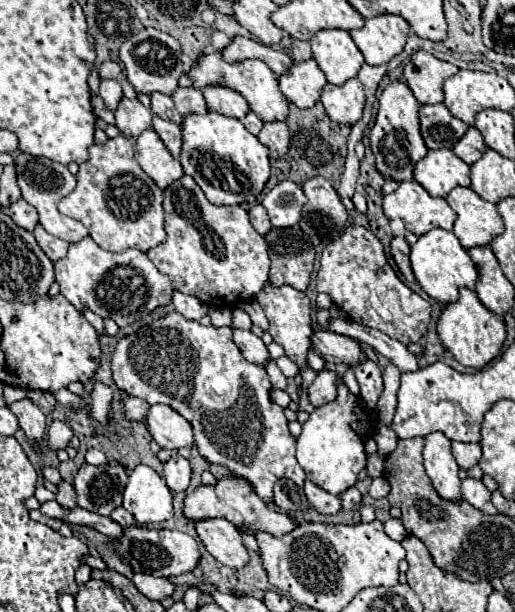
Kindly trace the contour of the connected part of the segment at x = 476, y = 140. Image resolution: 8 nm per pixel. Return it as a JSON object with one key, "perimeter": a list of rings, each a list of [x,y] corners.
{"perimeter":[[[470,127],[466,131],[466,135],[458,141],[458,145],[454,147],[454,153],[468,165],[476,163],[484,153],[486,153],[486,143],[484,143],[484,137],[482,133],[476,129],[476,127]]]}

